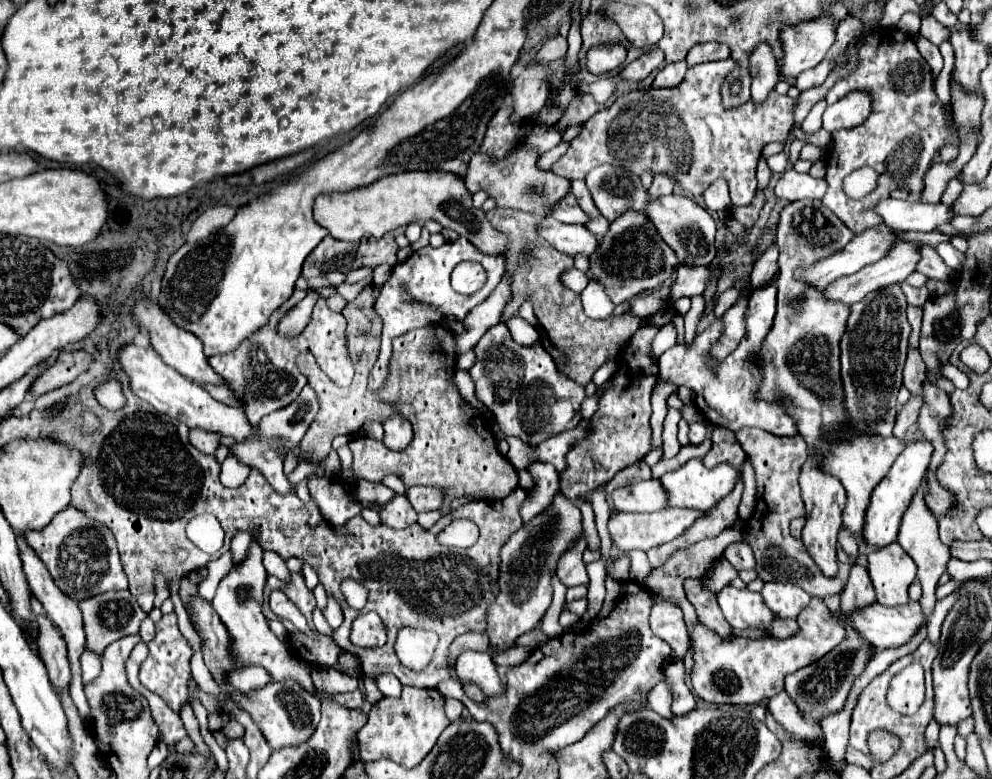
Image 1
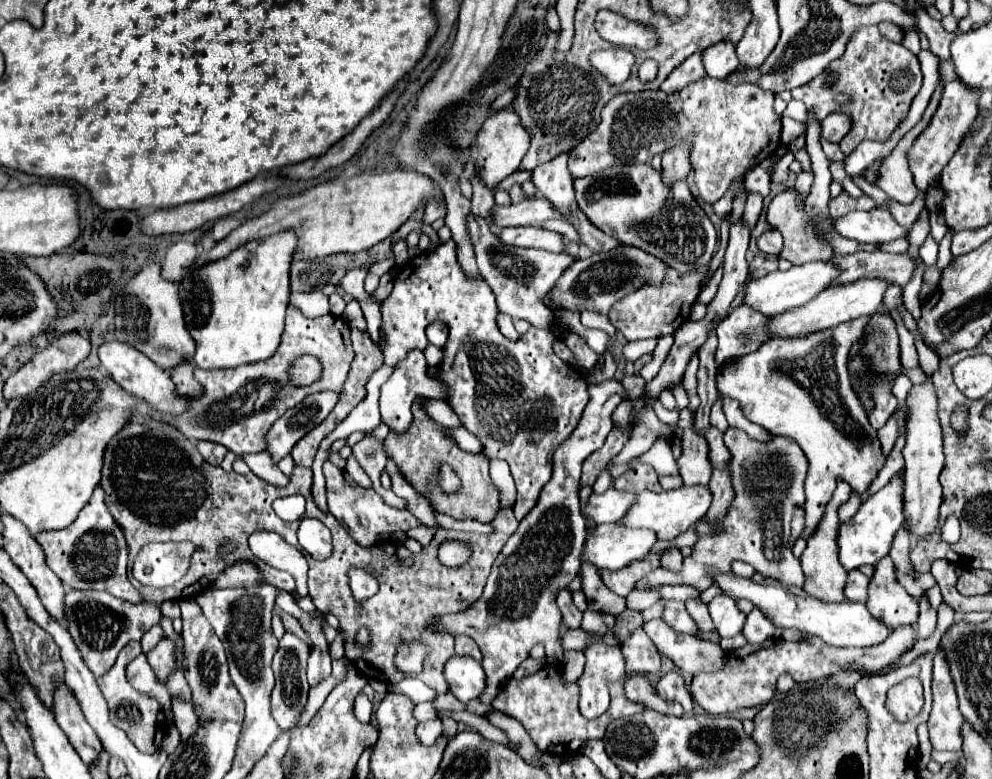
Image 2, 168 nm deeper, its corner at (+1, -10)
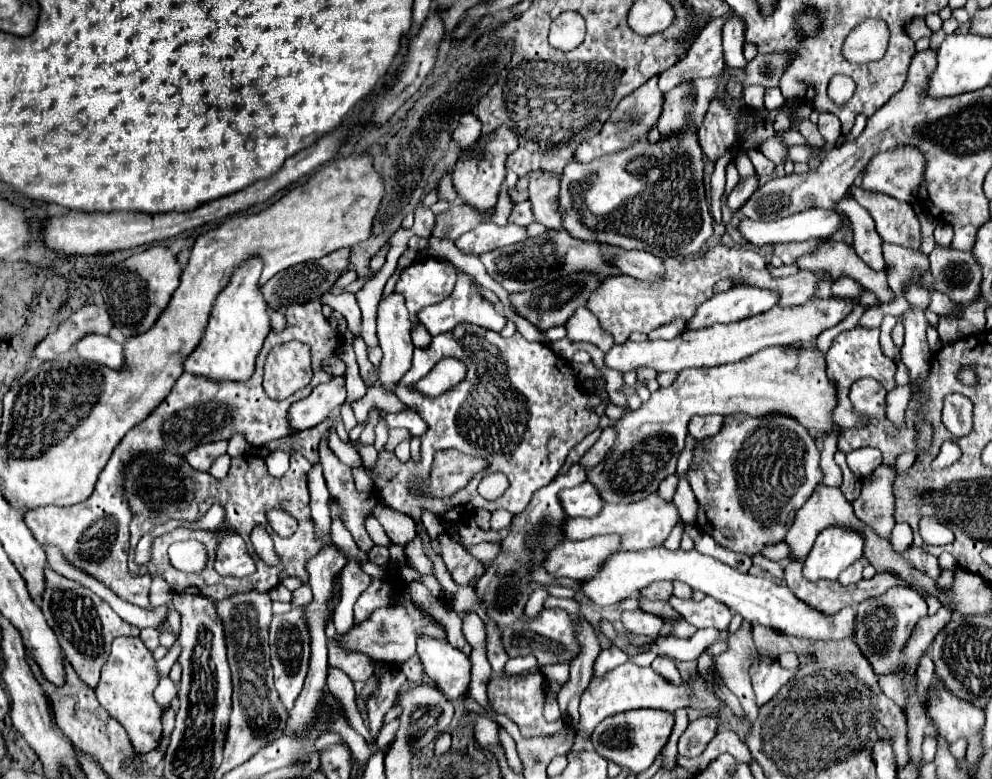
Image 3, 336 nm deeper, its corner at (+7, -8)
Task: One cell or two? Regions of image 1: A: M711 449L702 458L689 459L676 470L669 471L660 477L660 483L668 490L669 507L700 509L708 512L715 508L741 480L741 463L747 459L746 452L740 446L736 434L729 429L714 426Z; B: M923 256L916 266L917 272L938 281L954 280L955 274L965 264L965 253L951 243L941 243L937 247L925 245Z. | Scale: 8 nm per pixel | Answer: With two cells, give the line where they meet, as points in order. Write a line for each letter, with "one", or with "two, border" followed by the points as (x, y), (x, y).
A: two, border (703, 459), (703, 462), (710, 467), (721, 461), (730, 461), (739, 470)
B: two, border (935, 247), (935, 251), (943, 262), (956, 272)

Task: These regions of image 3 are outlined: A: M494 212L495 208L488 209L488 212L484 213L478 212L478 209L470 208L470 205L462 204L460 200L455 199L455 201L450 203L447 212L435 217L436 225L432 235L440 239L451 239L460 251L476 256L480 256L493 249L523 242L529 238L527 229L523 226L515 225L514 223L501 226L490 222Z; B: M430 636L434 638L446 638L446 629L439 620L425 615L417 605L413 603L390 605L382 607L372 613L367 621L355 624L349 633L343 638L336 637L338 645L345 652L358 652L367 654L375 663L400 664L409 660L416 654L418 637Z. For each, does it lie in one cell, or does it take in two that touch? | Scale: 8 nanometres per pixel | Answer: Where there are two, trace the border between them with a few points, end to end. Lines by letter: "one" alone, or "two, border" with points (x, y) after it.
A: two, border (489, 222), (480, 222), (472, 229), (462, 233), (454, 241)
B: one

